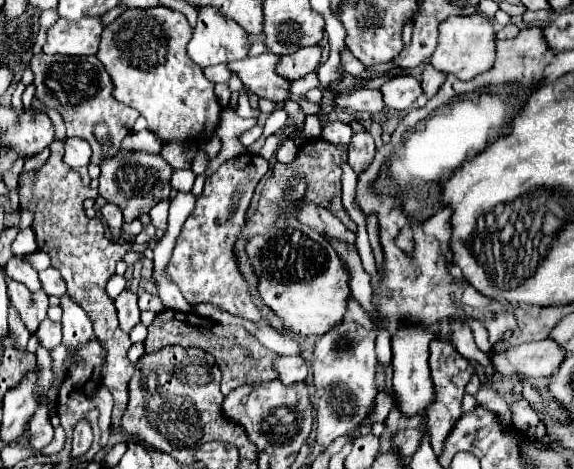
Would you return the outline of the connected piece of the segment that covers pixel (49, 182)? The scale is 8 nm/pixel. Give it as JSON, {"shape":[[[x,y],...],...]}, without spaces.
{"shape":[[[54,139],[50,145],[50,159],[38,171],[22,171],[18,177],[20,209],[28,209],[34,215],[30,229],[36,235],[38,251],[50,255],[52,267],[56,267],[68,285],[70,297],[86,311],[94,325],[98,341],[106,349],[106,359],[102,365],[102,385],[106,385],[114,397],[112,425],[118,429],[122,413],[126,409],[126,385],[134,365],[128,361],[126,353],[132,345],[130,337],[118,329],[118,317],[114,301],[106,295],[106,283],[114,275],[116,263],[132,249],[132,243],[114,243],[106,239],[106,231],[100,219],[88,219],[84,213],[84,199],[94,195],[90,187],[82,185],[80,173],[64,163],[64,139]]]}

